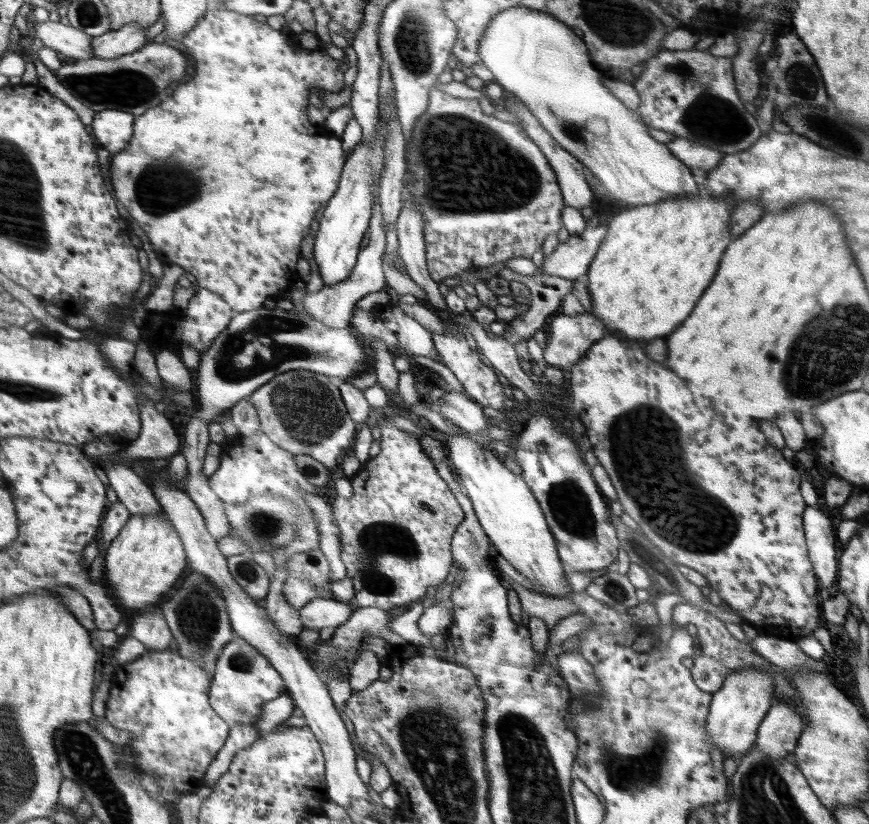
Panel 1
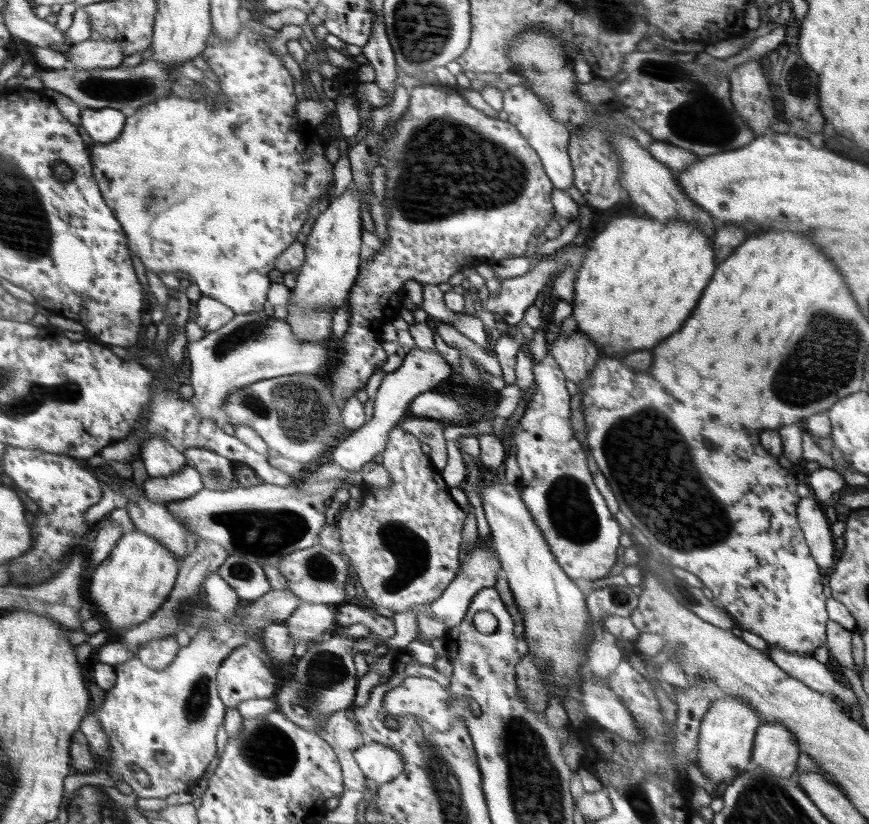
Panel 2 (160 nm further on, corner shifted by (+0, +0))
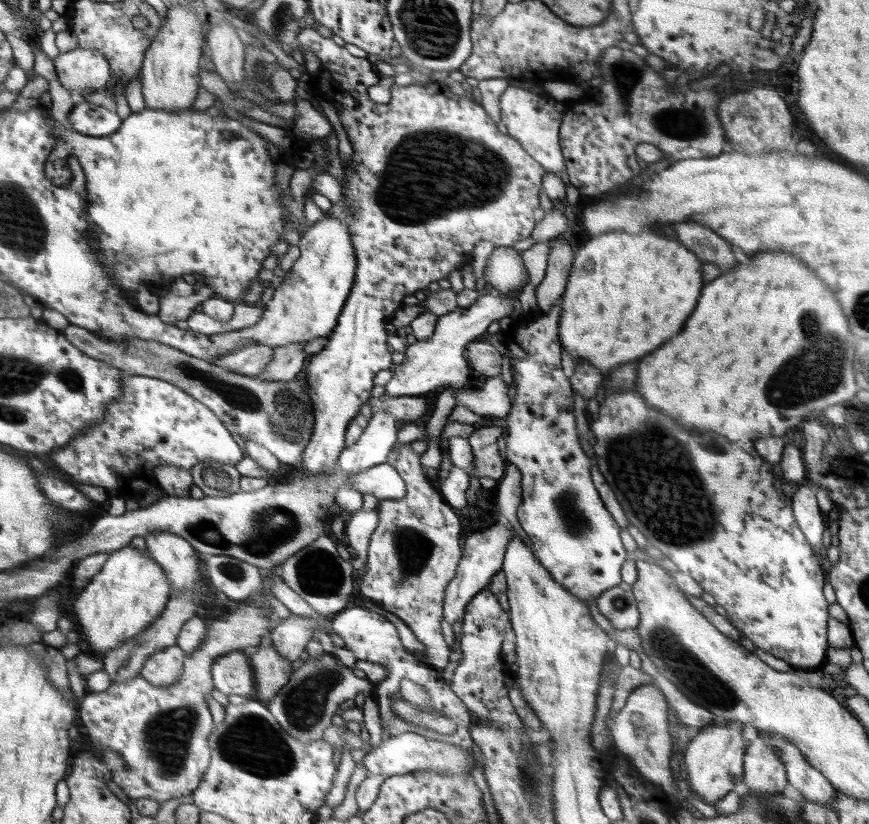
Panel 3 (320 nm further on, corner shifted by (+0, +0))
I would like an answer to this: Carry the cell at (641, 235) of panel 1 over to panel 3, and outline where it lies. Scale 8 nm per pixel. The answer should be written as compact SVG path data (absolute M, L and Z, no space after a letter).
M616 230L586 240L586 244L580 242L576 245L573 265L562 296L560 327L564 330L560 329L560 338L564 338L564 350L570 354L573 362L588 360L598 370L608 372L656 350L682 330L678 326L684 326L702 290L702 264L676 240L668 240L666 236L658 236L654 232L640 232L638 236L632 236Z

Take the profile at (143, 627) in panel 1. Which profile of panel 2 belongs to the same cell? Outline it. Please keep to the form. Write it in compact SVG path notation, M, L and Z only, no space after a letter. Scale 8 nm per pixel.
M174 635L145 642L135 653L148 667L164 670L178 656L178 640Z

